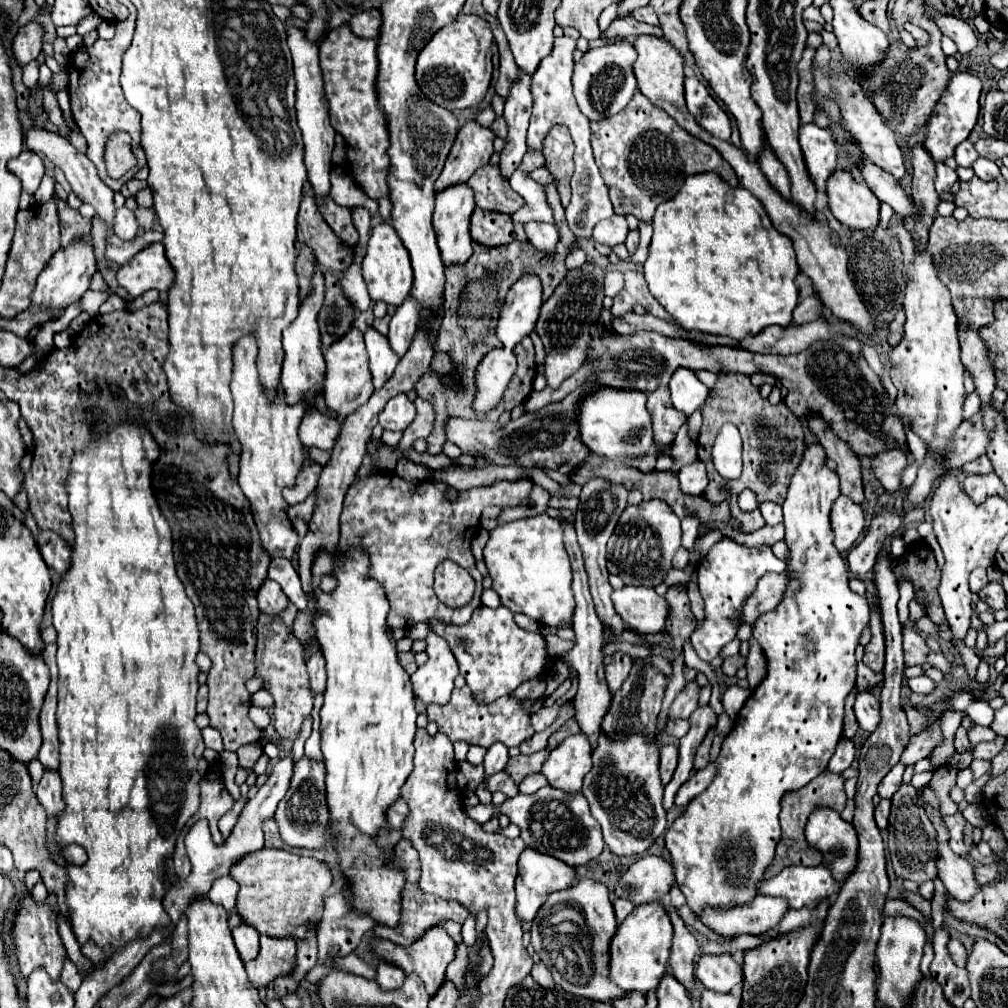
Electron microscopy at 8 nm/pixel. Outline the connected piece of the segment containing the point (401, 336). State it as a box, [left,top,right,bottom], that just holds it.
[388,297,418,359]

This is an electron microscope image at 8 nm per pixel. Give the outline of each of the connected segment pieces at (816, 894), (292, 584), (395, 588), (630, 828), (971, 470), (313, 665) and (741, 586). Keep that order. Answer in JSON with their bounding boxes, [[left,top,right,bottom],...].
[[758,865,842,909],[268,559,306,611],[338,473,530,629],[582,709,668,857],[962,455,990,475],[306,651,326,695],[690,537,786,663]]

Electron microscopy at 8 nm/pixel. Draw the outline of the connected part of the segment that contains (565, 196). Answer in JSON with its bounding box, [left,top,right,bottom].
[542,125,574,207]

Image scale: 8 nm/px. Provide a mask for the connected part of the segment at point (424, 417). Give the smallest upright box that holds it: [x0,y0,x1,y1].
[398,397,436,449]

